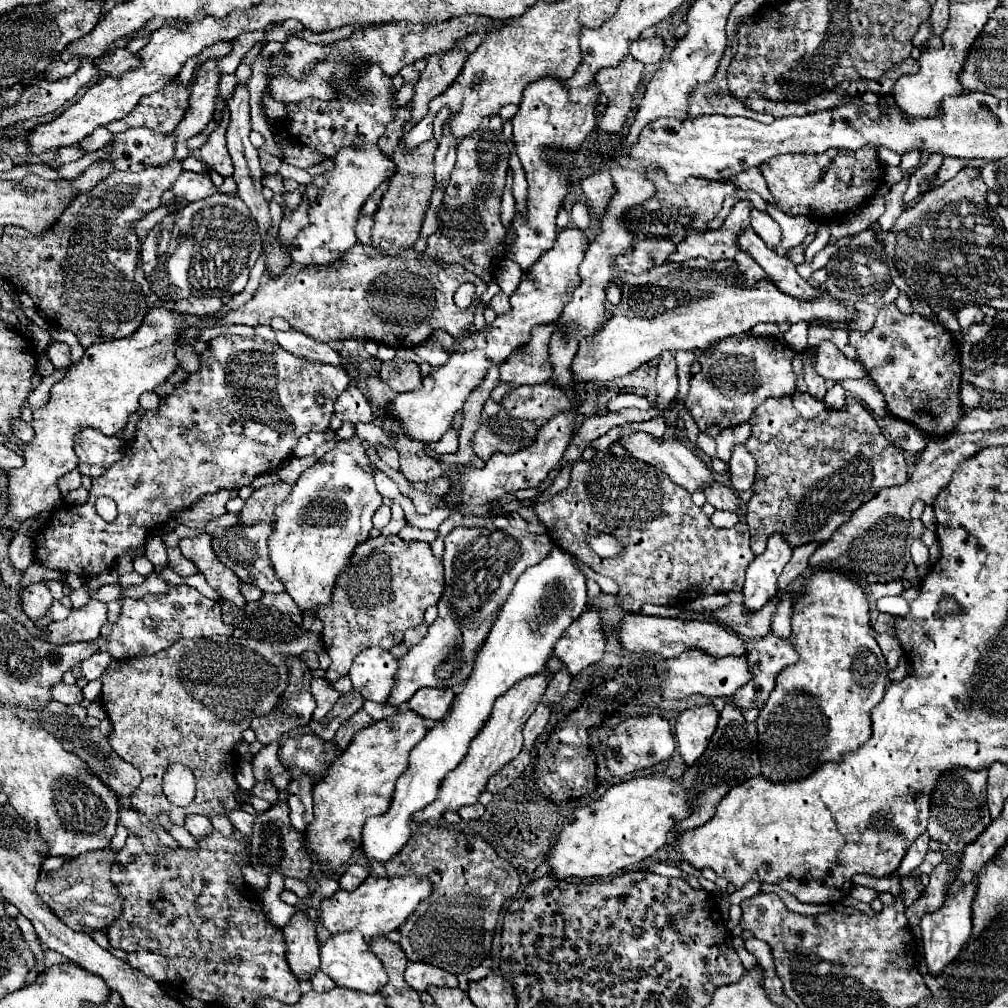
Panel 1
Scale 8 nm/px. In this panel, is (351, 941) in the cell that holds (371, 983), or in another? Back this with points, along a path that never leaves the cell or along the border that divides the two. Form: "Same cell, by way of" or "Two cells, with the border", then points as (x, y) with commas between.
Same cell, by way of (358, 962)

